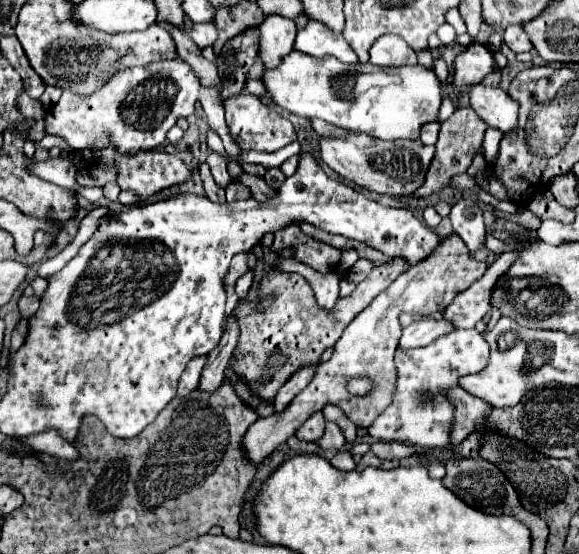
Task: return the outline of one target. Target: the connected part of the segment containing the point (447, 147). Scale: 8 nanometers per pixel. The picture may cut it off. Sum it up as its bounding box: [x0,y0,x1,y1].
[412,107,488,197]

